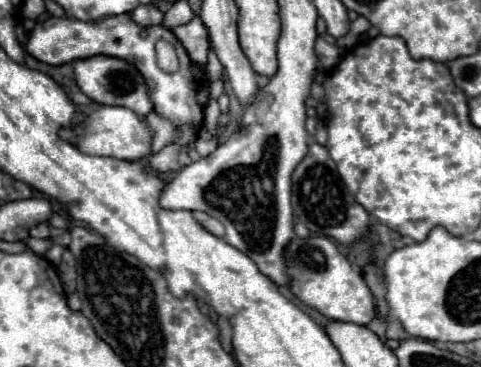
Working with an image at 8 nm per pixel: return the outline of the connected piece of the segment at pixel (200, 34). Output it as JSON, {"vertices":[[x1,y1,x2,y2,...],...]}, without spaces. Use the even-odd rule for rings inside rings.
{"vertices":[[194,16,188,24,178,26,174,32,178,34,178,40,186,48,192,62,206,62,208,36,206,36,206,28,198,16]]}

